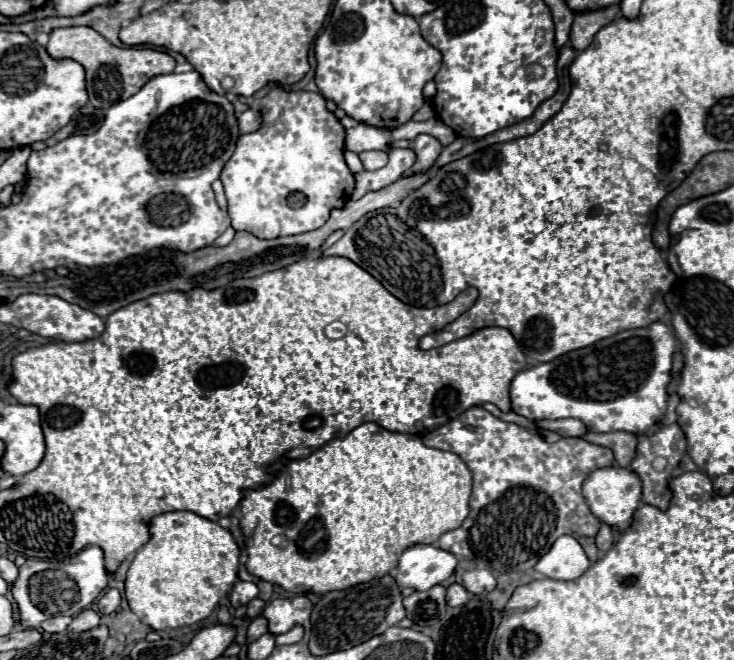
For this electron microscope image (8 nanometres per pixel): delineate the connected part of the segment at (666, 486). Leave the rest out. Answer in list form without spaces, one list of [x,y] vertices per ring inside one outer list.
[[[674,423],[674,425],[664,425],[660,431],[646,435],[640,443],[638,443],[638,457],[632,461],[632,471],[640,477],[642,481],[642,501],[648,505],[654,505],[662,511],[666,511],[670,507],[672,501],[672,489],[670,489],[670,477],[674,467],[682,461],[686,453],[686,437],[682,433],[682,429]]]

